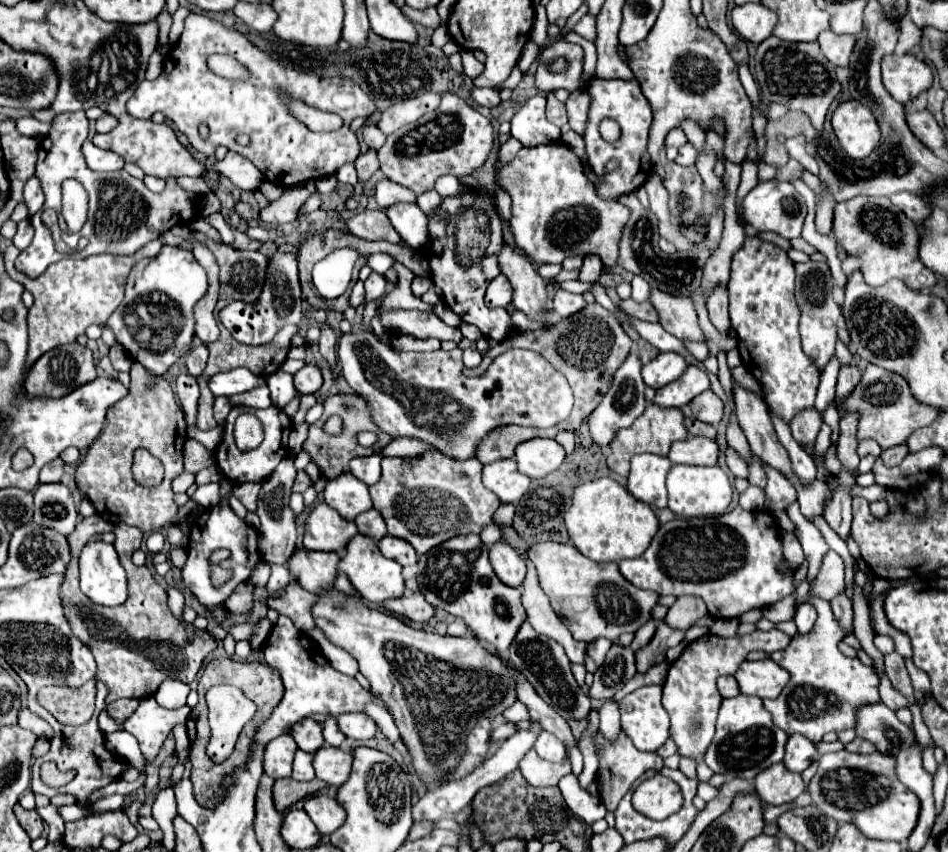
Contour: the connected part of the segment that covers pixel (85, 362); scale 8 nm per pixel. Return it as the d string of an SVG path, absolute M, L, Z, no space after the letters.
M70 343L70 345L62 345L56 347L48 353L44 353L30 369L28 379L24 383L26 389L26 397L64 397L68 393L72 393L74 389L78 389L80 385L86 385L90 381L96 379L96 367L94 367L94 359L92 359L92 351L86 345L80 343Z

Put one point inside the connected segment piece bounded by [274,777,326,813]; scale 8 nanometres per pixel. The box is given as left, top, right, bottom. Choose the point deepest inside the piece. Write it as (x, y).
(286, 791)

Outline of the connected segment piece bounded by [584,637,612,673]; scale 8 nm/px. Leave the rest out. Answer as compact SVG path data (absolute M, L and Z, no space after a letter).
M600 637L600 639L596 639L596 641L592 641L592 643L588 643L588 649L586 649L586 669L590 671L590 673L594 673L600 665L602 665L602 661L604 661L604 657L606 657L606 653L608 653L608 649L612 647L612 641L610 639L606 639L606 637Z

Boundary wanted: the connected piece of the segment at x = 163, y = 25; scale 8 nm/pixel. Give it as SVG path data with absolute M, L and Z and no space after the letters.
M164 9L158 17L156 17L156 23L160 27L160 43L168 43L168 31L170 31L170 25L172 25L172 15Z

